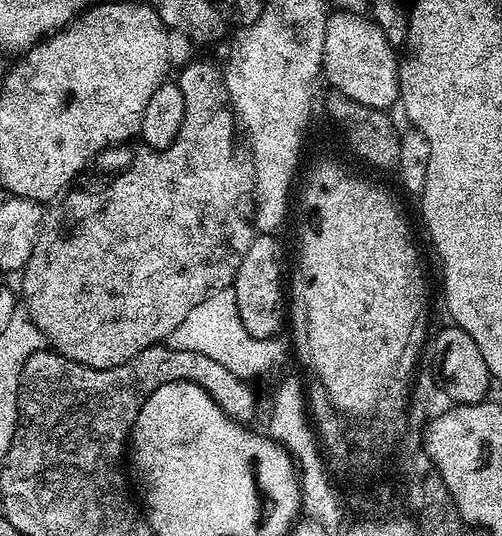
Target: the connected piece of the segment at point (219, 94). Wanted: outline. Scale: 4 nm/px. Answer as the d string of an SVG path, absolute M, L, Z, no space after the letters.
M192 58L187 64L179 69L179 72L180 77L178 77L178 83L182 90L182 98L186 102L188 109L184 115L182 130L178 134L178 138L168 148L159 150L152 148L148 152L140 152L140 160L136 160L136 172L128 172L128 176L124 176L124 180L107 182L103 185L104 188L98 189L97 192L69 191L63 198L57 199L55 203L47 209L44 225L40 227L38 242L34 246L34 254L30 254L30 262L22 270L22 277L24 276L24 298L22 294L22 306L28 311L28 316L34 322L34 326L38 326L38 330L44 336L45 341L47 341L55 351L66 358L70 358L74 362L78 362L82 366L90 366L91 368L113 368L114 366L122 366L122 362L130 362L130 358L134 358L134 354L138 354L142 350L146 350L155 344L167 341L168 336L174 334L174 330L178 330L178 326L182 326L182 322L186 319L186 314L190 314L190 310L194 310L194 306L198 306L198 302L202 302L212 292L232 287L232 283L236 281L238 266L242 266L242 258L246 258L246 250L250 250L250 242L254 235L253 221L250 219L247 211L244 213L243 210L240 209L240 199L242 199L244 195L247 197L249 192L253 189L253 173L250 171L245 157L243 160L243 158L236 153L236 134L238 136L238 125L236 115L232 111L232 104L228 98L227 86L224 81L224 73L221 65L219 63L218 65L211 64L208 60L197 60L197 58Z

